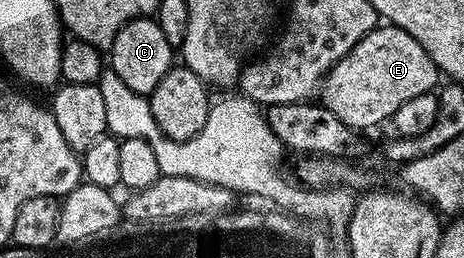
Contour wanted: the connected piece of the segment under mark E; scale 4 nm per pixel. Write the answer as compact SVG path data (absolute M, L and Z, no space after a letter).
M385 23L371 30L339 63L331 66L323 78L319 101L354 131L362 131L380 121L388 122L410 99L433 93L439 85L437 77L437 64L421 44L411 39L407 31Z

